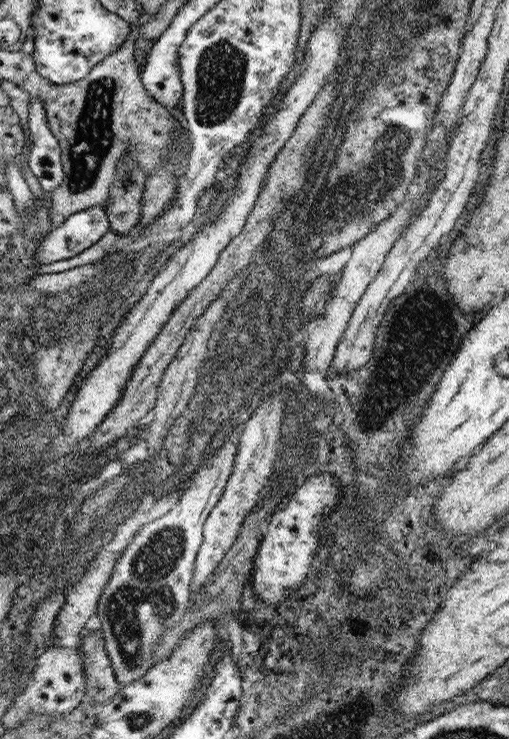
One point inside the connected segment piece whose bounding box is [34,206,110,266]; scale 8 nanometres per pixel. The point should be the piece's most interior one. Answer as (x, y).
(80, 231)

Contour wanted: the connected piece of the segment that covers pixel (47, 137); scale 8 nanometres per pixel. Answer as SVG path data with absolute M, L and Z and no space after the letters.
M40 97L29 100L28 112L28 126L33 142L28 164L42 190L48 194L54 192L63 180L59 141L50 130L46 109Z

